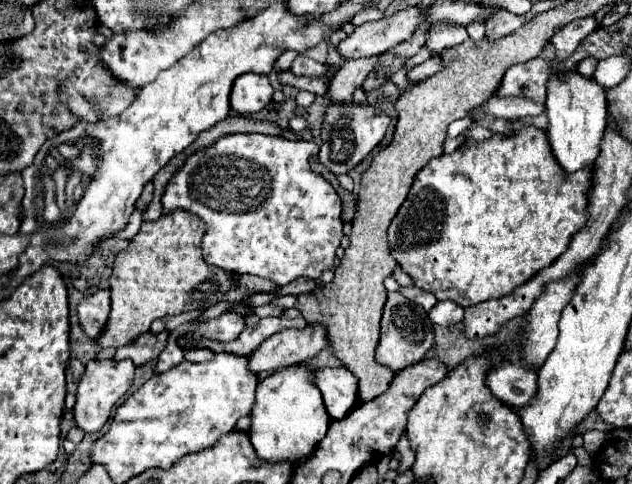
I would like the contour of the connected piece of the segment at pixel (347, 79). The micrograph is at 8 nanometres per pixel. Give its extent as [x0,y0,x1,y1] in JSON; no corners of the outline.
[327,58,377,104]

